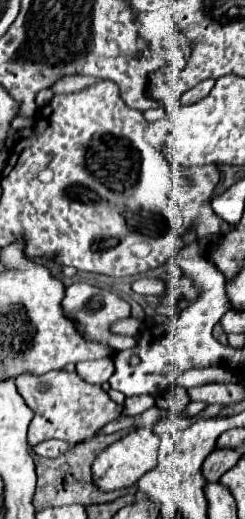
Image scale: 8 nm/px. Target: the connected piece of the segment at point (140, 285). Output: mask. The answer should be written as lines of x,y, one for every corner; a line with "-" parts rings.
143,277
143,279
137,279
131,285
131,289
135,293
139,293
139,295
163,295
165,289
167,289
167,285
161,279
147,279
147,277

